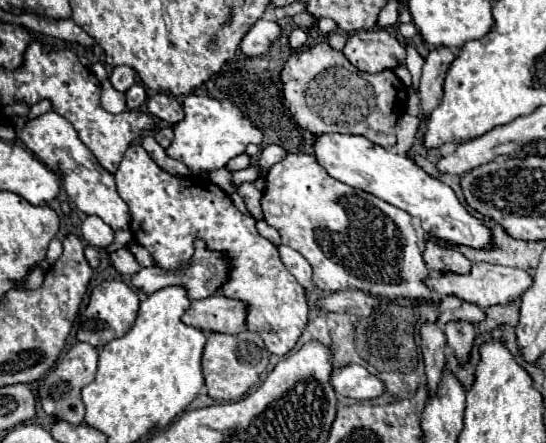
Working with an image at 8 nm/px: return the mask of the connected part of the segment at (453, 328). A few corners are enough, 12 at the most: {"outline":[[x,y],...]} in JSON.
{"outline":[[469,321],[445,325],[447,345],[465,361],[475,339]]}

